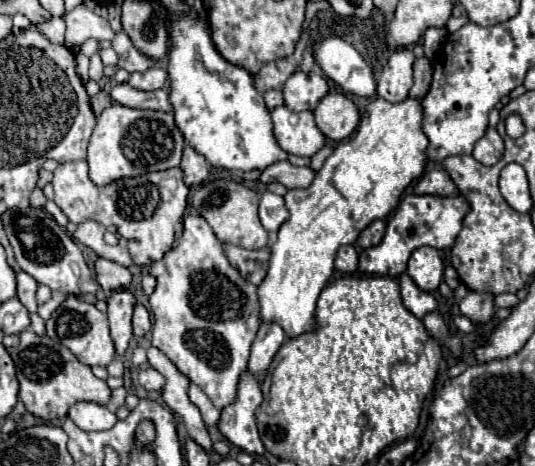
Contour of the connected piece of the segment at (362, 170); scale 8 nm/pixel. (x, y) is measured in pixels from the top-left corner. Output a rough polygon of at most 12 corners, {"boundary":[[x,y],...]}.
{"boundary":[[417,99],[367,105],[289,219],[259,321],[315,331],[341,245],[425,169]]}

